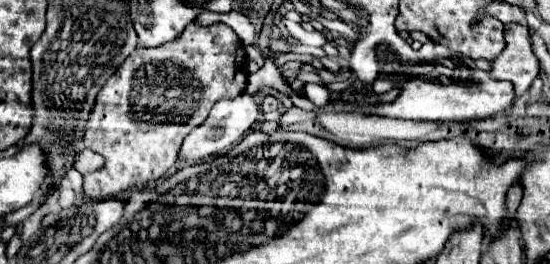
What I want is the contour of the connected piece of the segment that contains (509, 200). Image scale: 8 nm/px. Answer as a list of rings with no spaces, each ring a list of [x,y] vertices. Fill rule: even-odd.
[[[514,183],[514,187],[510,187],[510,191],[506,193],[506,209],[510,211],[512,219],[520,201],[522,201],[522,183]]]

